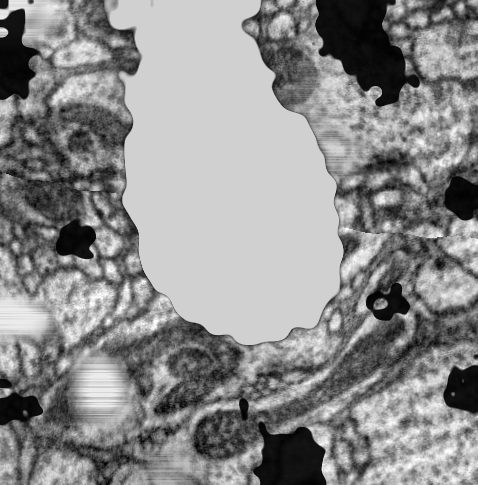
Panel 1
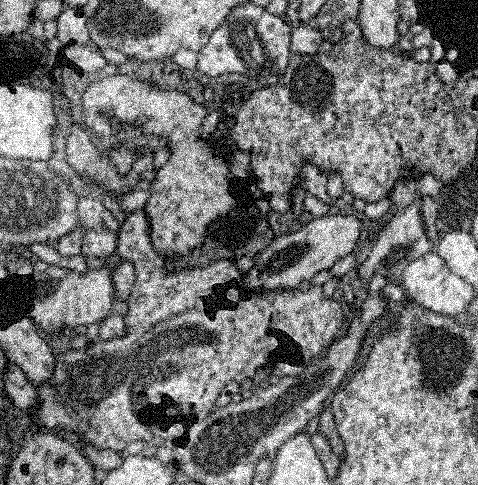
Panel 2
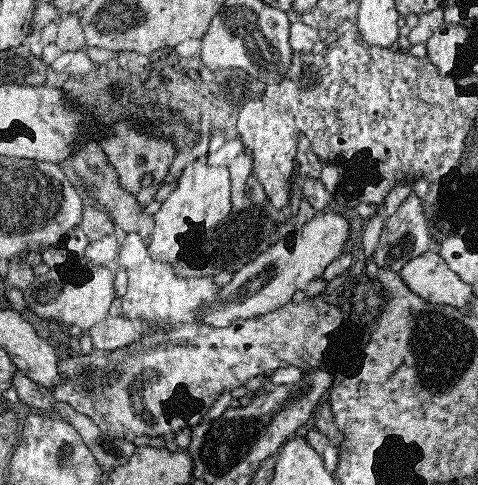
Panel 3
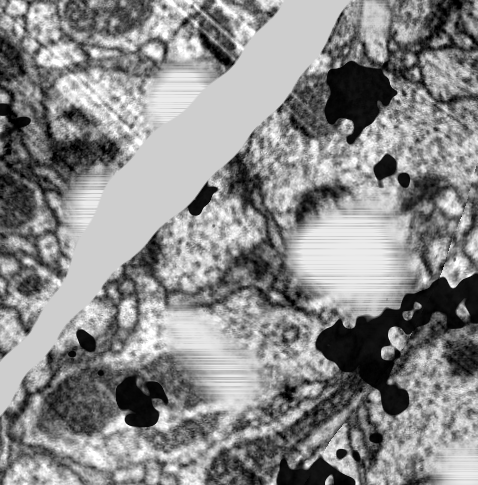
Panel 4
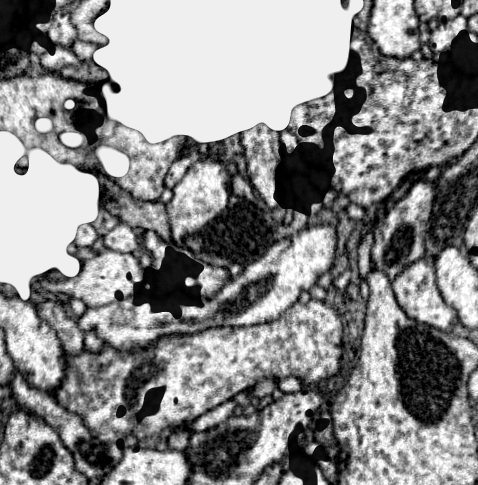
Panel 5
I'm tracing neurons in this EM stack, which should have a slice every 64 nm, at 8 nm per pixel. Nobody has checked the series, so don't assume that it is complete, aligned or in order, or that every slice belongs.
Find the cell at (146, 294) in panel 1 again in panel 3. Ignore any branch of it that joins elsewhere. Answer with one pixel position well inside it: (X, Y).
(120, 280)

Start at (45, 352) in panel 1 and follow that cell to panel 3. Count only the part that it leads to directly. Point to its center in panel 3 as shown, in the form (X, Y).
(84, 298)

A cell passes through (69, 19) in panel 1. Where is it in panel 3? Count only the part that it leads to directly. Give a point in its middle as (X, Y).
(71, 39)

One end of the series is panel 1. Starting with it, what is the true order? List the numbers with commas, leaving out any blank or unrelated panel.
1, 4, 2, 3, 5

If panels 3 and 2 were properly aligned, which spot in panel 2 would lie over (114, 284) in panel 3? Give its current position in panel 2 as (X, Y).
(121, 274)

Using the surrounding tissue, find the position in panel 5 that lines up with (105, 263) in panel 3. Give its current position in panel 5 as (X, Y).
(123, 250)

